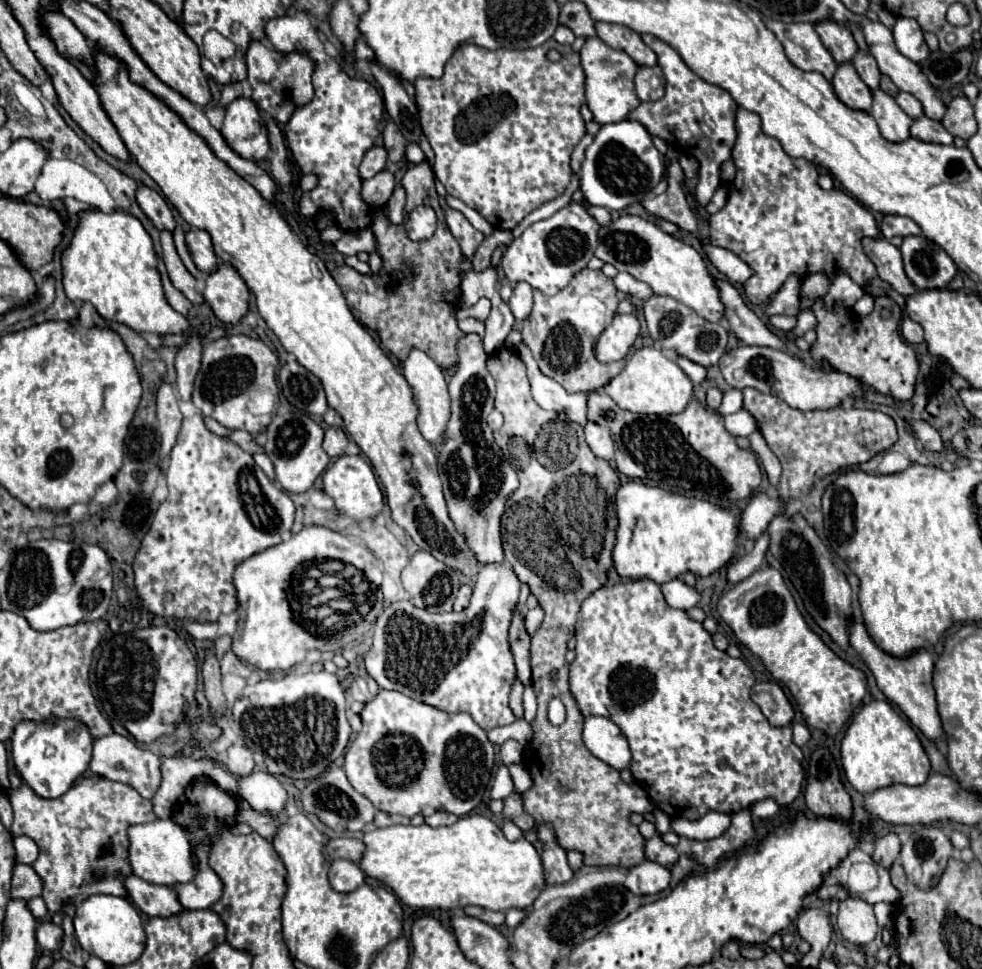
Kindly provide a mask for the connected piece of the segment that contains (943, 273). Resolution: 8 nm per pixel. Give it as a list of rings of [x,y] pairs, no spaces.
[[[924,235],[904,237],[900,251],[904,271],[918,289],[946,287],[958,271],[950,255]]]

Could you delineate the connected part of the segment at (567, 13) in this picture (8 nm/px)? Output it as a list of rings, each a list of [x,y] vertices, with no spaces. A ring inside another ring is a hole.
[[[568,1],[568,3],[560,5],[560,25],[566,25],[568,29],[572,29],[572,33],[576,37],[594,37],[596,35],[594,21],[590,19],[586,5],[578,3],[578,1]]]

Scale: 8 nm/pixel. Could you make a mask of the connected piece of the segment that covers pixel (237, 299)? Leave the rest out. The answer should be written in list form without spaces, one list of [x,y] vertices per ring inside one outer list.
[[[218,263],[218,267],[206,277],[204,299],[220,321],[232,325],[246,315],[250,291],[232,265]]]

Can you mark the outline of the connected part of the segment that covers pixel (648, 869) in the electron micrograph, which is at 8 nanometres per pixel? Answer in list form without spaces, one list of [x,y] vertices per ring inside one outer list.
[[[642,861],[636,867],[628,869],[628,877],[624,885],[636,895],[652,895],[666,889],[670,883],[670,871],[664,865],[656,865],[654,861]]]

